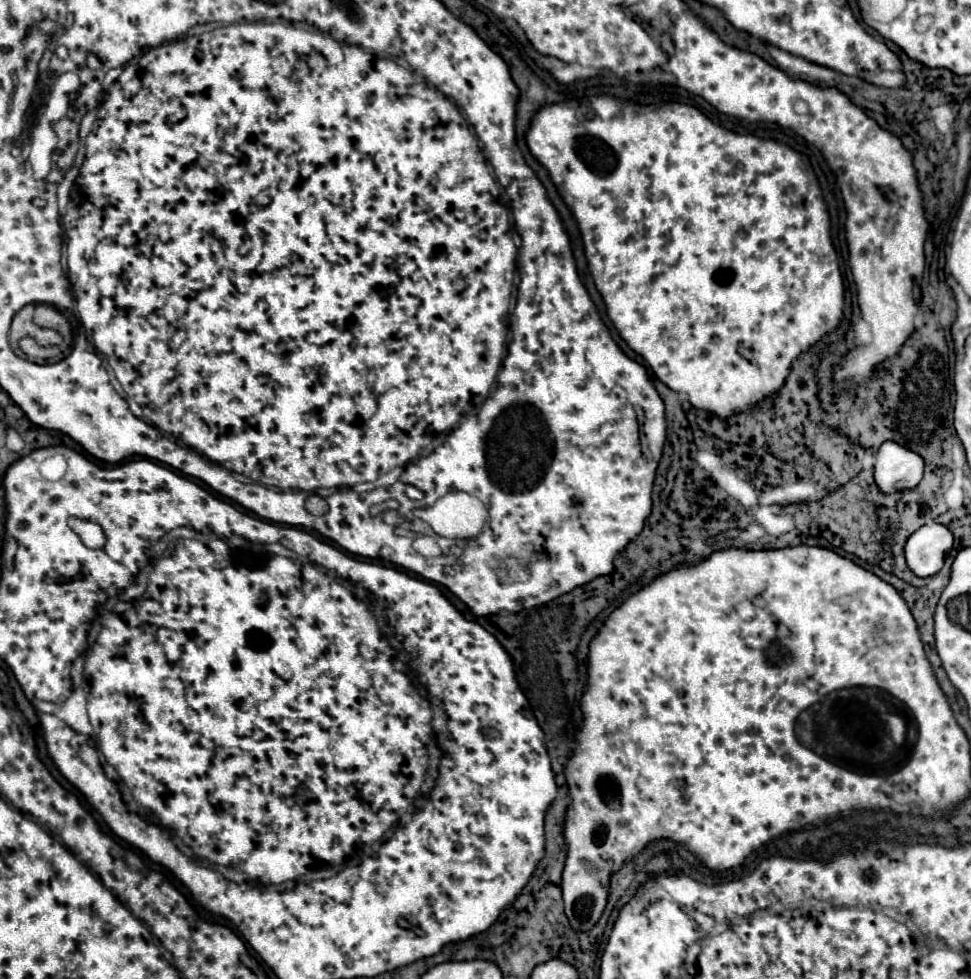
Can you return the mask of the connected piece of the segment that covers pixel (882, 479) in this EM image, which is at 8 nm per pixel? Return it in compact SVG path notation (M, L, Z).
M881 444L875 456L875 484L883 494L915 488L923 476L923 460L899 444Z

